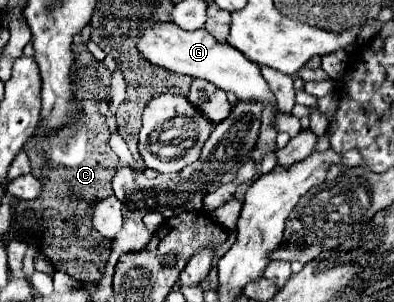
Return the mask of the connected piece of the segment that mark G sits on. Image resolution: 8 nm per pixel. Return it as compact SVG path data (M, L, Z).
M170 22L154 24L154 26L140 32L136 48L146 62L160 66L164 70L176 72L176 74L204 78L226 92L234 92L240 100L274 102L274 96L272 96L264 76L260 74L260 68L256 68L256 64L252 64L244 54L236 52L236 48L232 48L230 44L220 44L204 28L194 30L194 32L184 32L176 24L170 24Z

